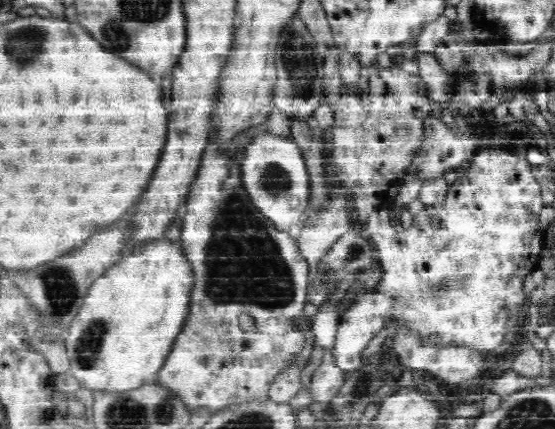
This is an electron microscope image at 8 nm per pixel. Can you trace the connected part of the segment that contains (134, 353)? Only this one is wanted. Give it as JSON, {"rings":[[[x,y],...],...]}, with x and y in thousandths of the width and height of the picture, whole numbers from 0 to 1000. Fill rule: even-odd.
{"rings":[[[295,557],[259,578],[223,599],[173,648],[159,671],[137,739],[126,753],[115,800],[128,851],[123,869],[141,888],[146,909],[209,921],[274,895],[308,802],[324,776],[321,767],[328,762],[328,744],[337,732],[335,697],[341,697],[346,641],[342,620],[324,587],[323,564],[310,566]]]}

